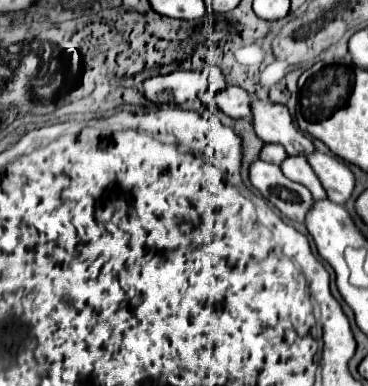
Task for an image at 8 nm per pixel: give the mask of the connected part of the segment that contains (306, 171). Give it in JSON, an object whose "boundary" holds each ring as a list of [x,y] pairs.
{"boundary":[[[288,157],[280,169],[284,171],[284,175],[296,183],[302,183],[304,187],[310,189],[310,193],[314,195],[316,201],[320,199],[326,199],[326,191],[320,183],[320,179],[316,179],[316,173],[312,171],[310,163],[304,159],[304,157]]]}

